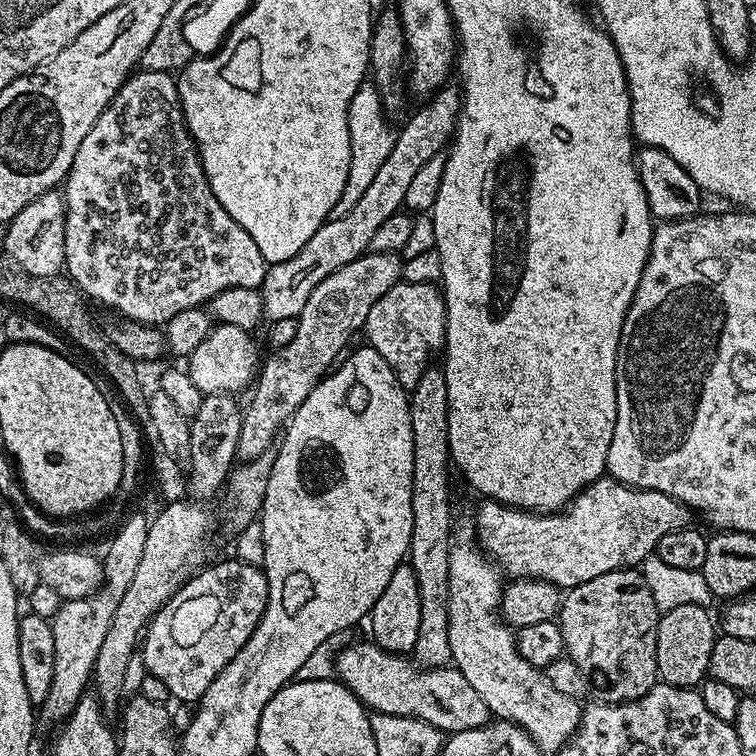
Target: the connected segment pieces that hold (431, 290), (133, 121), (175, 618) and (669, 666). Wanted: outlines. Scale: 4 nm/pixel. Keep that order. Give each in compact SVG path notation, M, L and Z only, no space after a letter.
M407 283L394 285L366 314L362 329L368 335L367 343L394 370L400 385L411 390L418 386L418 378L433 363L432 355L439 353L444 346L446 334L446 310L441 289L435 283Z
M137 70L114 94L114 98L102 110L98 122L90 126L90 134L82 138L82 146L78 146L78 154L74 154L74 162L68 171L68 179L62 185L65 206L65 262L67 275L72 277L76 287L84 293L89 301L97 300L117 312L117 317L134 324L151 324L164 326L179 311L190 310L207 305L220 291L228 287L250 287L259 289L264 281L266 265L262 258L262 250L254 246L254 238L222 210L222 202L214 198L200 161L200 154L188 128L184 125L184 115L180 109L180 95L176 89L176 76L170 72L145 72Z
M229 558L213 568L204 566L159 608L148 621L142 636L139 654L145 662L147 674L154 675L169 690L171 699L176 702L199 702L202 694L218 678L220 671L230 663L234 654L246 646L250 634L258 626L268 601L268 583L264 577L263 567L244 564L241 560Z
M674 606L661 615L656 627L656 674L663 683L695 689L708 676L710 654L718 629L712 625L711 611L702 606Z

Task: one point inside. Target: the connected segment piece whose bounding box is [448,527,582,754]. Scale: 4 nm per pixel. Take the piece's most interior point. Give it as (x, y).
(483, 648)

